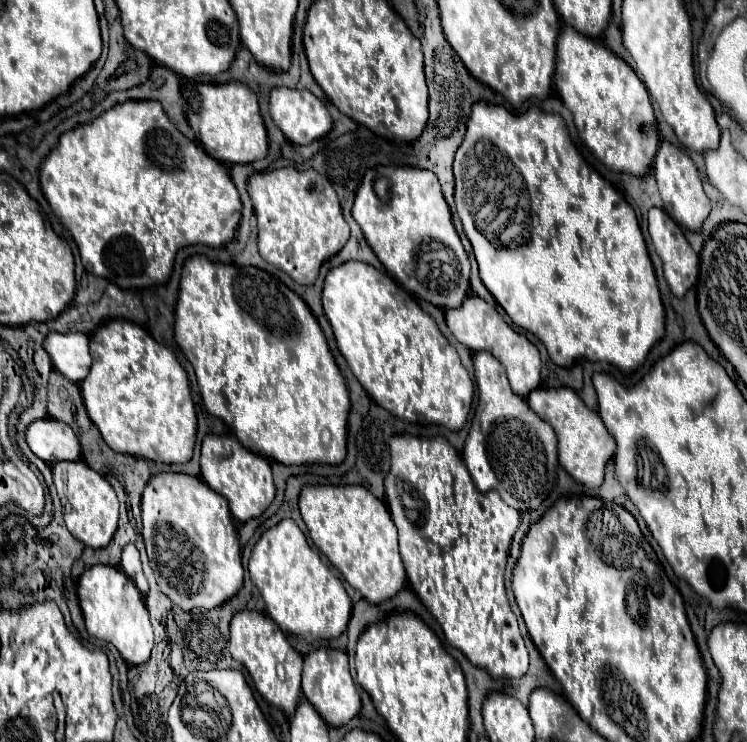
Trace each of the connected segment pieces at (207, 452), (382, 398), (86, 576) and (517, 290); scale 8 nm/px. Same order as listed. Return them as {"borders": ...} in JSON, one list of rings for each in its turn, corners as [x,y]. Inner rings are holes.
{"borders":[[[[205,435],[201,447],[201,479],[227,499],[233,519],[241,523],[259,517],[275,497],[269,461],[263,455],[245,449],[233,435]]],[[[347,261],[327,273],[323,309],[333,327],[341,355],[375,403],[411,423],[435,423],[451,431],[459,431],[463,427],[473,403],[473,381],[437,323],[395,279],[363,261]]],[[[109,565],[87,567],[79,579],[77,595],[79,607],[85,617],[87,633],[91,637],[113,643],[129,665],[149,661],[153,649],[153,629],[149,623],[149,613],[139,589],[135,589],[135,583],[119,567]]],[[[477,101],[471,109],[465,139],[455,153],[453,173],[455,173],[457,211],[459,211],[465,235],[469,237],[469,241],[473,245],[473,253],[479,263],[481,281],[491,291],[491,295],[497,299],[497,303],[505,309],[505,313],[513,319],[513,323],[531,331],[533,335],[537,335],[541,339],[541,343],[547,347],[551,359],[561,367],[569,367],[577,359],[607,361],[607,363],[617,365],[621,371],[633,371],[637,365],[641,365],[645,361],[647,353],[651,351],[651,347],[663,337],[663,329],[665,329],[665,311],[663,311],[661,295],[657,289],[655,269],[651,265],[635,211],[613,185],[609,185],[597,171],[593,171],[585,163],[585,159],[579,155],[577,147],[573,145],[573,141],[569,137],[563,117],[545,113],[539,107],[530,108],[521,115],[511,115],[505,107],[499,107],[499,105],[491,107],[485,101]]]]}

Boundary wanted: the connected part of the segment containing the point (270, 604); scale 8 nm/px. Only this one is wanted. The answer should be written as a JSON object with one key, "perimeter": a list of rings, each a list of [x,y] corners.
{"perimeter":[[[283,519],[261,535],[249,559],[249,575],[267,605],[269,617],[283,633],[299,635],[311,643],[315,639],[335,639],[347,629],[353,607],[351,597],[339,577],[311,549],[293,519]]]}

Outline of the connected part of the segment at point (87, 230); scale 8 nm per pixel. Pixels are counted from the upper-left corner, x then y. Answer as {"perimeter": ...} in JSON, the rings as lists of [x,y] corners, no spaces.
{"perimeter":[[[125,101],[119,103],[111,109],[107,109],[103,115],[99,115],[97,119],[93,119],[91,123],[79,125],[67,133],[63,133],[57,141],[57,145],[49,151],[49,155],[45,157],[45,161],[41,163],[39,169],[39,179],[41,179],[41,189],[43,195],[47,197],[53,213],[57,215],[59,223],[73,235],[79,253],[81,253],[81,261],[85,265],[87,271],[91,271],[97,277],[103,277],[115,285],[119,285],[121,289],[131,289],[131,287],[147,287],[151,283],[167,283],[171,269],[173,269],[173,259],[175,253],[185,247],[185,245],[195,245],[195,243],[205,243],[209,247],[223,247],[227,245],[227,241],[235,239],[237,233],[237,225],[241,219],[241,201],[239,201],[239,193],[229,177],[229,173],[223,169],[223,165],[219,161],[215,161],[213,157],[209,157],[199,145],[195,145],[193,141],[189,141],[165,115],[161,103],[157,101]]]}

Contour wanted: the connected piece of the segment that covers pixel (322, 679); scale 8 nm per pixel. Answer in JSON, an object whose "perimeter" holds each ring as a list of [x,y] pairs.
{"perimeter":[[[319,647],[305,655],[305,665],[303,665],[303,693],[311,701],[311,705],[317,709],[323,719],[333,725],[345,725],[351,721],[359,709],[361,709],[361,699],[357,693],[357,685],[353,683],[353,677],[349,673],[349,663],[347,663],[347,653],[331,647]]]}

